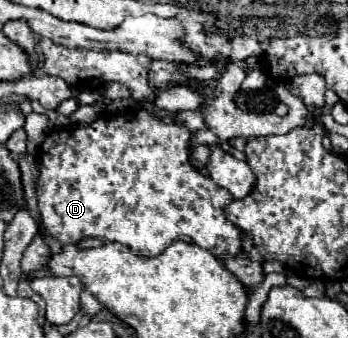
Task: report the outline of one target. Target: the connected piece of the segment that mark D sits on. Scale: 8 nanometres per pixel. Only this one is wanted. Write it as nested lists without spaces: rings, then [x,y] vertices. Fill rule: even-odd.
[[[145,109],[107,113],[89,125],[51,131],[41,143],[41,175],[37,183],[37,201],[45,231],[61,245],[99,237],[107,243],[119,241],[131,247],[133,253],[145,257],[163,253],[175,241],[199,245],[219,259],[243,255],[241,231],[223,215],[223,209],[233,201],[233,197],[189,163],[189,135],[191,131],[183,125],[163,123]]]

